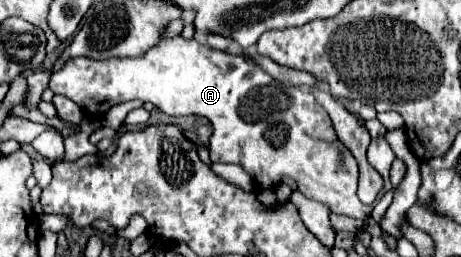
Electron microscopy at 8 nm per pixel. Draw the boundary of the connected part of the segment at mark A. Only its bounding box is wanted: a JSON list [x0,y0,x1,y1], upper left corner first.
[50,36,374,220]

